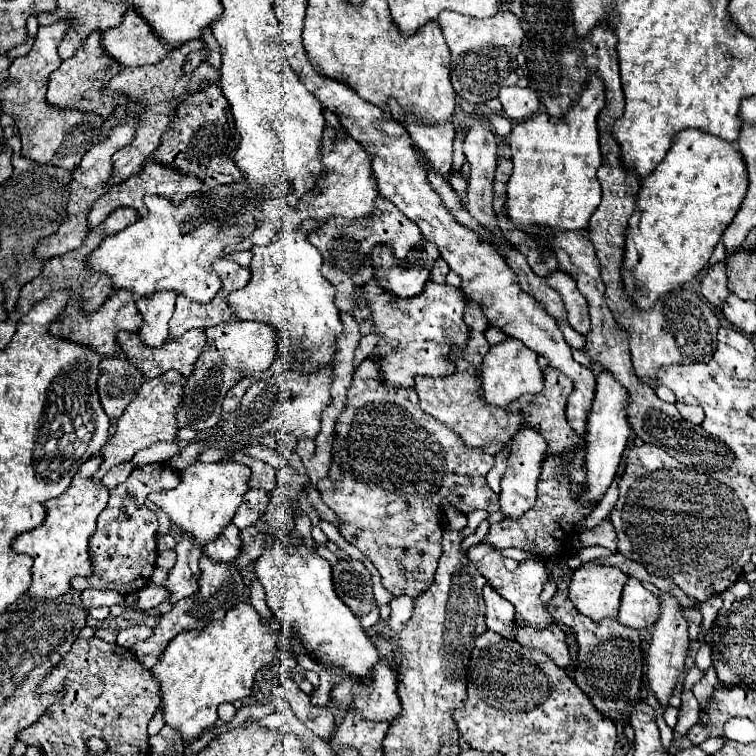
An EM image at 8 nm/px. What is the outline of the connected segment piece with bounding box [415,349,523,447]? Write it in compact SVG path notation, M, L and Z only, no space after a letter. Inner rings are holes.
M455 349L451 351L451 359L455 363L453 375L437 377L437 379L421 377L421 375L415 377L415 389L419 393L421 409L425 413L433 415L435 419L443 421L451 431L459 433L463 437L463 441L467 443L467 447L483 447L489 441L499 441L499 443L507 445L511 441L511 437L523 425L523 413L511 413L503 407L485 403L483 397L479 395L479 387L481 387L479 373Z

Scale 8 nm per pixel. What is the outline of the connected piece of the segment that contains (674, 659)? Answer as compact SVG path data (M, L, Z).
M661 591L659 603L661 603L661 617L655 623L655 629L651 635L651 647L647 651L647 679L649 679L649 687L653 689L659 703L663 707L667 707L667 699L671 697L673 687L677 685L679 677L683 675L685 657L687 657L687 649L689 649L691 639L689 639L689 627L687 627L683 609L679 605L679 599L673 597L671 593Z

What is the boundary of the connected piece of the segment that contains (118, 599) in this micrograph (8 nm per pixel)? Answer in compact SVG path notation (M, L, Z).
M87 589L81 592L80 598L87 609L125 605L125 597L121 597L117 591L109 589Z

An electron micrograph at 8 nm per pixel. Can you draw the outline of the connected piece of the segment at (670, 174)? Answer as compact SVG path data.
M683 129L667 151L665 159L655 167L651 175L641 181L637 211L629 219L629 229L625 235L625 263L623 263L623 283L627 295L639 307L651 307L663 293L669 293L687 281L691 281L707 263L719 243L723 231L737 215L745 193L749 189L747 163L739 149L731 141L723 141L701 129Z

